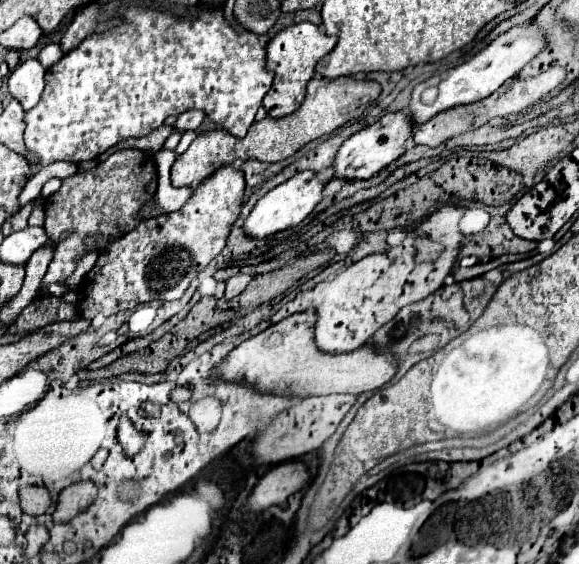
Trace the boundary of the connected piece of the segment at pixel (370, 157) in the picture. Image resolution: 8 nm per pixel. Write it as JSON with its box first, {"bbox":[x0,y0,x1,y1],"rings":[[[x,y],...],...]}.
{"bbox":[335,112,417,180],"rings":[[[387,112],[379,122],[363,128],[361,132],[353,134],[337,152],[335,158],[335,178],[355,180],[355,178],[371,178],[379,170],[387,168],[391,162],[395,162],[405,152],[405,142],[413,138],[417,126],[409,122],[409,116],[405,112]]]}

